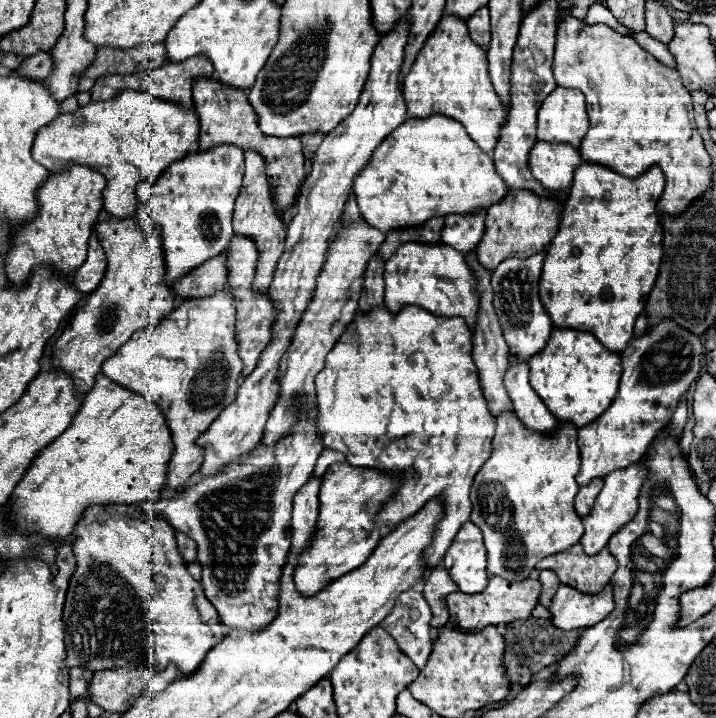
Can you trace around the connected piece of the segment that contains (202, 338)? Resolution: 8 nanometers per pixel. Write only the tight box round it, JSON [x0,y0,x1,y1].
[103,288,243,488]

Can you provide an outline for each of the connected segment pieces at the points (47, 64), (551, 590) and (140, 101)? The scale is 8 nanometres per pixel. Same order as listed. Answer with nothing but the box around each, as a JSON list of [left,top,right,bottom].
[[17,52,53,80],[539,570,561,608],[33,90,199,218]]

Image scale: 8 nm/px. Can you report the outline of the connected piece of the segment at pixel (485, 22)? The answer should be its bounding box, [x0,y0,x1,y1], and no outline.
[467,6,491,50]

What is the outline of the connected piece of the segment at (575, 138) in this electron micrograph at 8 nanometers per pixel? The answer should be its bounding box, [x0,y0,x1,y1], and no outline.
[537,88,589,146]

